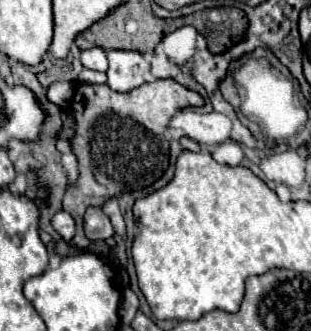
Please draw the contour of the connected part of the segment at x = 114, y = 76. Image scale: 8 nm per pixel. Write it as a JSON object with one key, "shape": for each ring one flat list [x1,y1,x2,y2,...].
{"shape":[[110,49,108,55,108,79,106,83,114,91,132,91,144,83,144,75,150,71,150,61,140,51]]}

